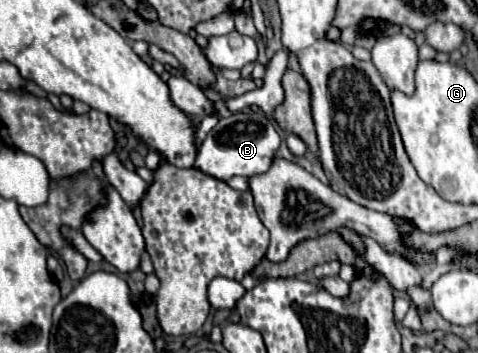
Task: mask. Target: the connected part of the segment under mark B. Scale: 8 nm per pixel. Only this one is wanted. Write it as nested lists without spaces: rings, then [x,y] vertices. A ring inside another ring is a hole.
[[[234,113],[230,117],[222,117],[206,135],[194,167],[222,181],[228,181],[234,175],[254,177],[270,169],[280,143],[282,137],[270,117],[258,113]]]

